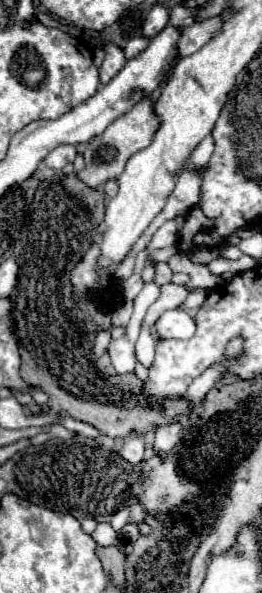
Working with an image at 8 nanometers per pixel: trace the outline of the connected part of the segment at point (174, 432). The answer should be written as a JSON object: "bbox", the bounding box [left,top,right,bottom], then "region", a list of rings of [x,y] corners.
{"bbox":[153,425,181,461],"region":[[[179,425],[159,427],[157,433],[155,433],[155,445],[153,445],[155,455],[159,455],[165,461],[171,455],[173,447],[179,443],[179,437],[181,437],[181,427]]]}

